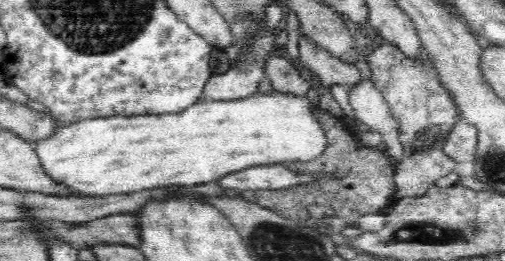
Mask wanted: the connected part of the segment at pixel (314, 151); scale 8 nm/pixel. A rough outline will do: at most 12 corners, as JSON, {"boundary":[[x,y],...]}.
{"boundary":[[307,94],[61,126],[33,146],[80,197],[320,156]]}

